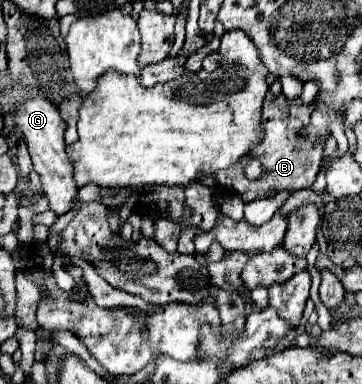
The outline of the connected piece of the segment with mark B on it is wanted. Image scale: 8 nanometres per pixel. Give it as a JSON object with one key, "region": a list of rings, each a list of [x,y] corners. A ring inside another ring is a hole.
{"region":[[[268,91],[264,107],[262,107],[262,127],[264,127],[264,139],[260,145],[260,163],[264,167],[264,175],[256,181],[250,181],[244,177],[244,163],[236,165],[236,183],[228,183],[228,189],[236,191],[246,203],[254,201],[254,199],[262,199],[268,197],[268,191],[274,187],[276,191],[298,191],[298,189],[306,189],[316,181],[316,175],[320,171],[322,159],[324,159],[324,143],[310,143],[304,141],[304,134],[308,121],[310,121],[310,113],[314,109],[312,105],[300,105],[296,101],[288,101],[286,99],[286,109],[284,109],[284,95],[278,93],[274,95],[272,91]]]}

